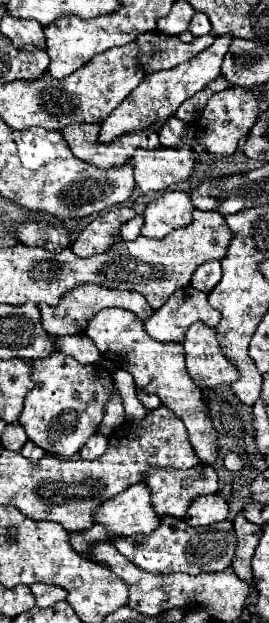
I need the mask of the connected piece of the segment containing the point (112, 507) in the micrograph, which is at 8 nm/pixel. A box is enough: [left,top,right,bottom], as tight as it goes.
[95,483,159,535]

